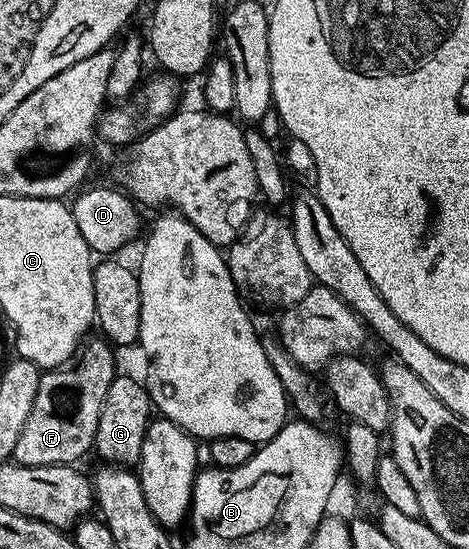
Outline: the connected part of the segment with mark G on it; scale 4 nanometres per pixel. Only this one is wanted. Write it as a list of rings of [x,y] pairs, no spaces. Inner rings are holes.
[[[115,374],[112,385],[108,385],[108,393],[104,397],[104,409],[100,409],[100,417],[96,421],[96,437],[93,445],[96,455],[98,451],[99,457],[107,464],[133,468],[142,456],[144,437],[148,433],[151,418],[150,392],[132,376]]]

